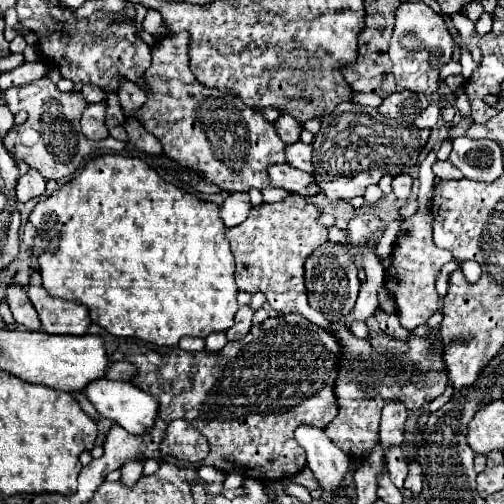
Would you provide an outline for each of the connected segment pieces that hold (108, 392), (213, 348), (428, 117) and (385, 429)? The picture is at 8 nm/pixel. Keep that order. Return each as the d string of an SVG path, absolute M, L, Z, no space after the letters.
M98 379L98 381L94 381L94 383L90 383L86 387L86 397L88 397L88 401L96 407L96 411L102 417L112 419L116 425L120 425L122 429L126 429L130 435L138 435L138 437L146 435L152 429L152 423L156 421L156 415L158 415L158 403L156 403L156 399L152 399L152 395L140 391L132 383Z
M210 333L206 337L206 351L208 353L218 353L218 351L224 349L226 343L228 343L228 339L226 339L224 333Z
M430 103L416 119L414 119L414 125L416 127L436 127L440 119L440 103Z
M388 401L382 409L380 420L380 443L384 452L389 447L398 447L404 441L408 411L400 401Z

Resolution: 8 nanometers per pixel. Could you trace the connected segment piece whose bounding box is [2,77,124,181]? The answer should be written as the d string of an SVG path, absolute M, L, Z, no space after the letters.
M48 77L32 81L24 85L22 89L6 89L4 99L12 113L18 113L22 109L28 113L28 121L20 127L12 127L10 133L2 139L4 147L18 161L24 161L36 171L40 171L40 175L46 181L50 179L58 181L58 179L74 175L82 167L84 159L96 153L96 149L102 149L102 151L122 151L124 149L124 143L114 137L108 137L102 141L86 139L84 133L80 131L80 117L86 107L82 93L70 93L70 91L62 93Z

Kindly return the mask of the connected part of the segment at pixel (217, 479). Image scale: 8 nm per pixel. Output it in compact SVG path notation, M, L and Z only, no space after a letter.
M202 465L200 469L198 469L198 475L200 475L200 479L204 481L204 483L222 483L224 481L224 473L220 473L220 471L216 471L216 469L212 469L212 467L206 467L206 465Z

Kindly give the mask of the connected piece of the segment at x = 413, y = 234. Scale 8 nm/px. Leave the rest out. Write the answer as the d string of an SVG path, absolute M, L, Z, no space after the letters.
M432 151L428 155L428 159L420 165L418 211L412 217L406 217L400 225L400 233L398 233L398 239L396 239L394 251L392 251L392 265L390 265L392 275L386 275L386 281L390 281L390 283L384 283L386 289L390 291L390 295L394 297L400 323L408 331L414 331L418 325L426 323L432 317L432 313L436 313L440 309L440 297L438 297L434 283L440 273L440 267L452 259L452 255L448 251L438 249L432 241L432 199L434 199L432 165L436 161L438 161L436 153Z

